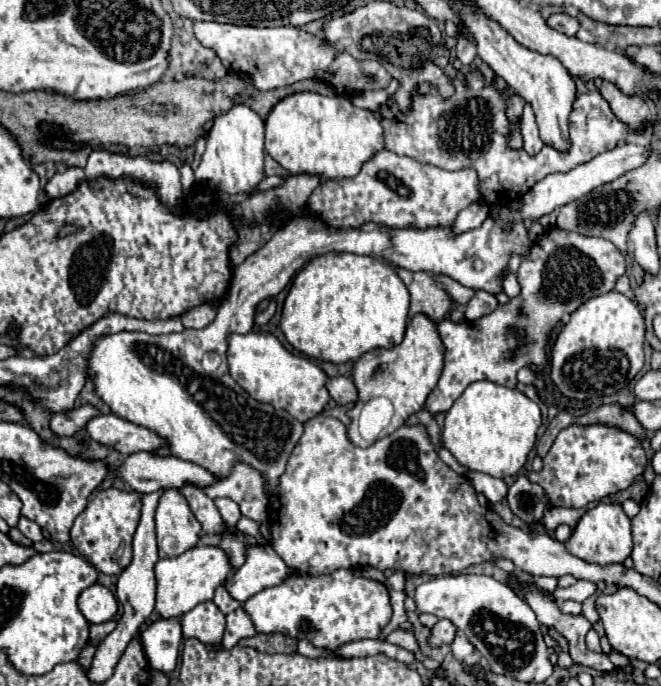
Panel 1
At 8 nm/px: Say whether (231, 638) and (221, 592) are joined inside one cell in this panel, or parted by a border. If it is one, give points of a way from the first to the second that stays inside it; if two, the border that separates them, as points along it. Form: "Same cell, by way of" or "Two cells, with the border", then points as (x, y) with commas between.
Two cells, with the border (225, 615), (230, 614), (230, 612), (235, 612), (239, 607), (241, 607)

